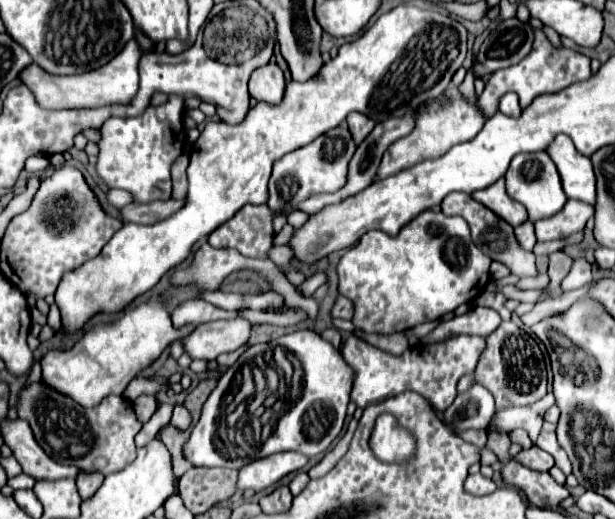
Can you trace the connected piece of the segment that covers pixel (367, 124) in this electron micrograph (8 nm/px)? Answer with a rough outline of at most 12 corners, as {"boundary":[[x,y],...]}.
{"boundary":[[352,112],[350,134],[356,144],[372,132],[374,120]]}

